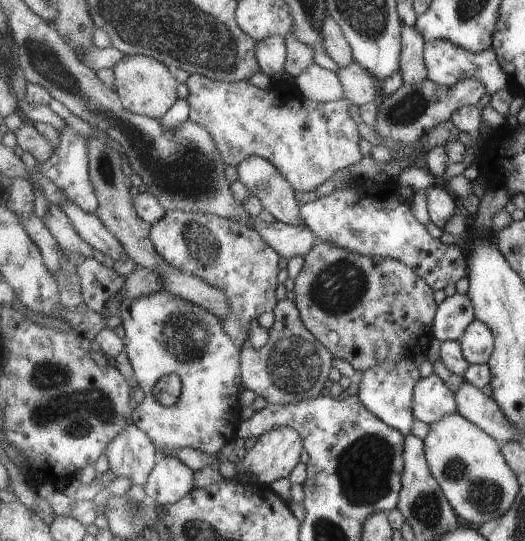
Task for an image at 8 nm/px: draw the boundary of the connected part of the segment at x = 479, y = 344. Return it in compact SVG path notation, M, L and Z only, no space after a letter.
M474 320L458 341L470 364L489 364L495 351L495 336L482 320Z

